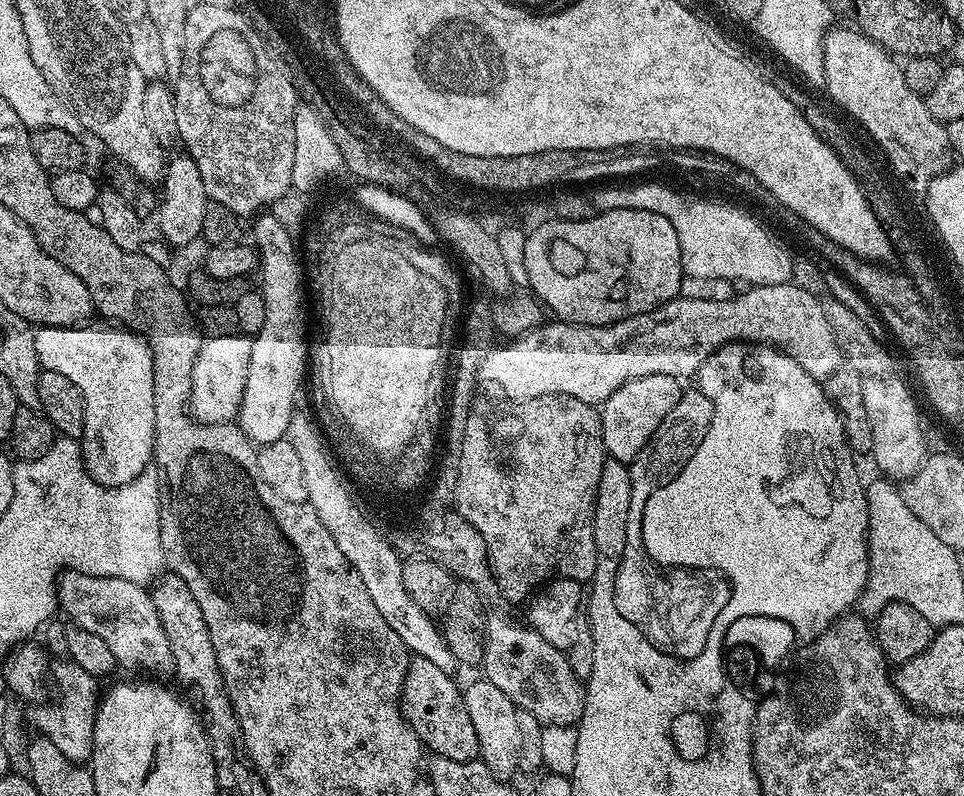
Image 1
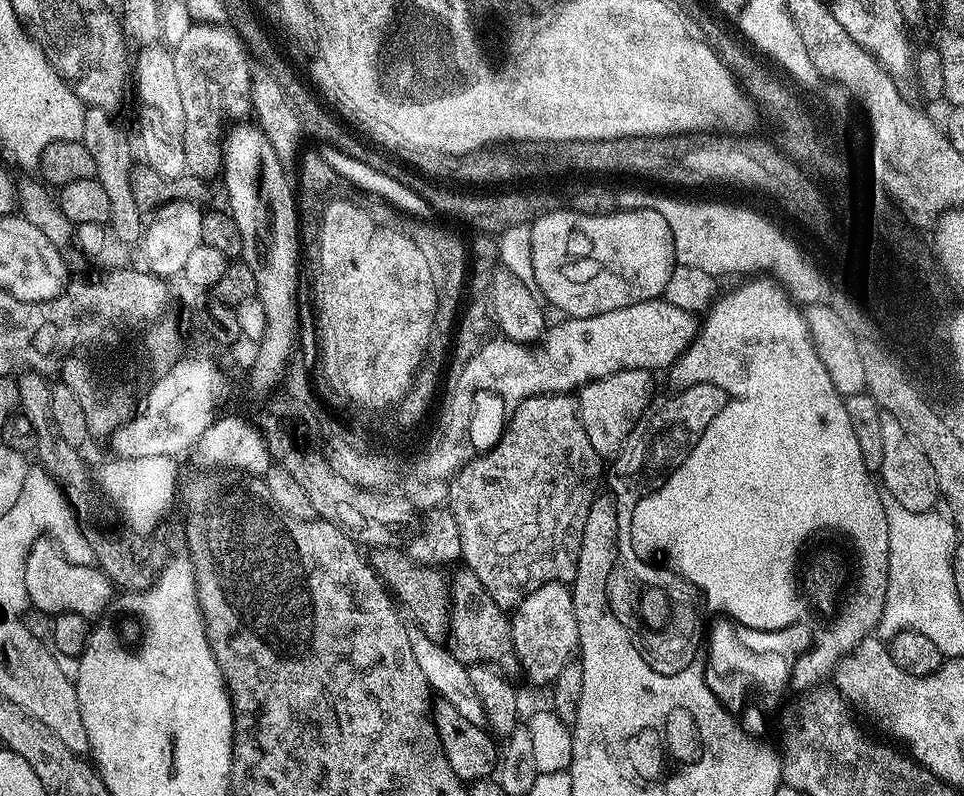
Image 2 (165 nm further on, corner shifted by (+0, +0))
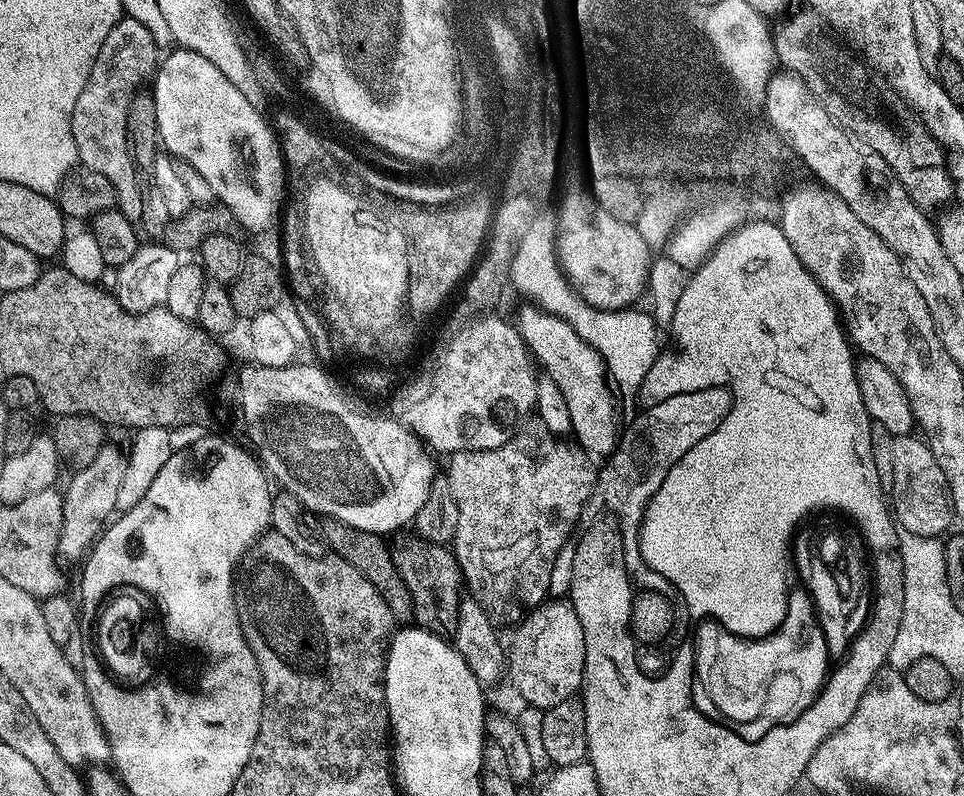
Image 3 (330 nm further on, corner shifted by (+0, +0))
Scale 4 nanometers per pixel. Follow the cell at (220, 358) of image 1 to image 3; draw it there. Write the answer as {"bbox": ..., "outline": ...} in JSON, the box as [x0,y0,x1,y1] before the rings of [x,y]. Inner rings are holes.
{"bbox":[59,446,126,557],"outline":[[[106,446],[98,454],[98,458],[94,458],[94,462],[90,462],[90,466],[79,469],[73,475],[76,477],[69,482],[68,489],[63,489],[62,492],[64,521],[60,532],[59,555],[61,557],[80,555],[83,557],[91,549],[102,531],[102,525],[117,511],[118,486],[122,486],[125,471],[126,456],[112,446]]]}

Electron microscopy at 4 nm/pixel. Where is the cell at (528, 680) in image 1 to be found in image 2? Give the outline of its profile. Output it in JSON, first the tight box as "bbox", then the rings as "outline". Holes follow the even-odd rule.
{"bbox":[446,566,514,666],"outline":[[[460,566],[453,576],[450,576],[448,589],[450,611],[448,614],[448,627],[450,635],[446,640],[446,647],[452,652],[458,662],[466,666],[485,663],[489,666],[504,666],[512,664],[514,653],[512,650],[512,626],[505,609],[498,607],[494,598],[478,582],[478,574],[467,566]]]}

